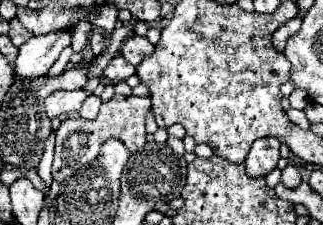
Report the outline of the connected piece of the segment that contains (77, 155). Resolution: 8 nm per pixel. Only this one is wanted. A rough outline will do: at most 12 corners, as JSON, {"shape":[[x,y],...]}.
{"shape":[[114,95],[94,121],[62,121],[52,177],[80,173],[110,137],[146,143],[150,97]]}

